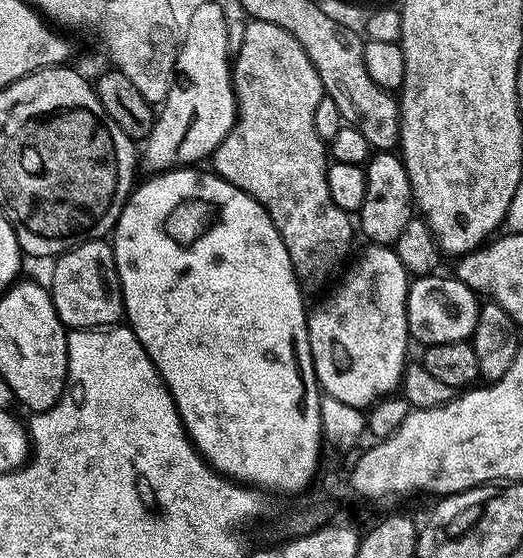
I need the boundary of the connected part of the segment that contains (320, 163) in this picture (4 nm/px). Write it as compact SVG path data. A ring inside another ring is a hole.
M250 20L244 30L243 44L238 48L232 60L232 75L234 77L234 96L238 100L238 117L228 134L228 138L224 138L224 142L220 142L220 146L214 152L212 171L214 175L219 176L222 180L227 180L232 186L244 190L256 202L260 202L260 206L266 211L268 219L274 224L275 233L282 239L284 246L288 250L288 258L292 262L292 270L298 279L299 288L303 290L322 288L326 284L326 279L342 263L344 263L343 265L347 263L346 255L350 252L350 243L354 240L354 232L356 236L356 224L352 219L351 213L340 210L340 206L336 206L336 202L332 202L332 194L328 194L328 182L326 181L328 144L327 141L320 138L320 134L316 134L315 121L316 106L320 106L324 95L322 83L320 82L320 74L316 72L316 66L308 58L304 46L300 46L300 42L296 42L296 38L292 38L292 34L288 34L288 30L284 30L280 26L272 26L272 22Z

